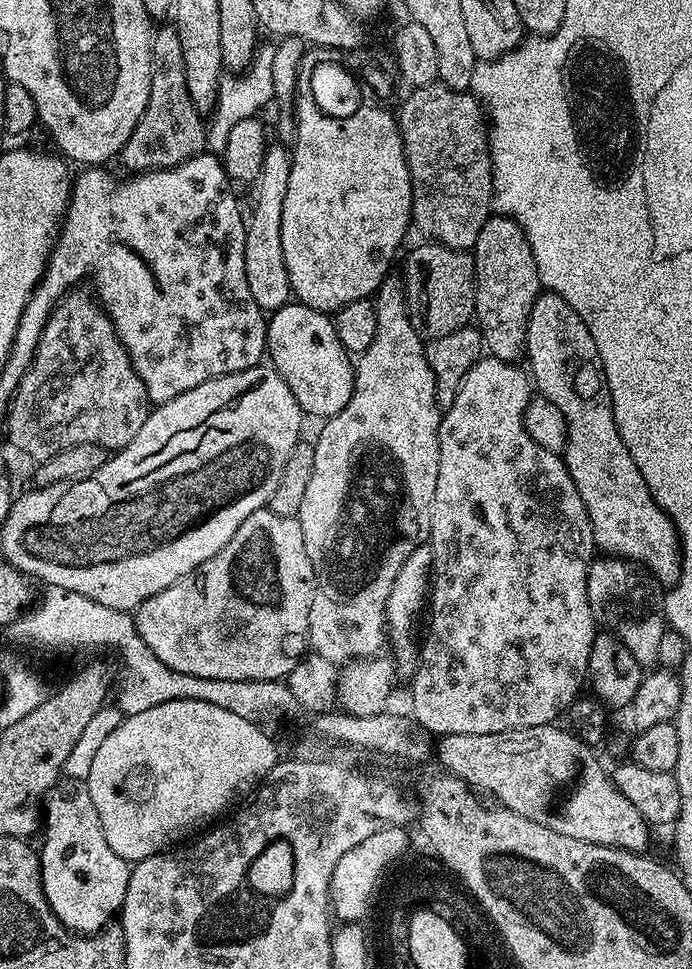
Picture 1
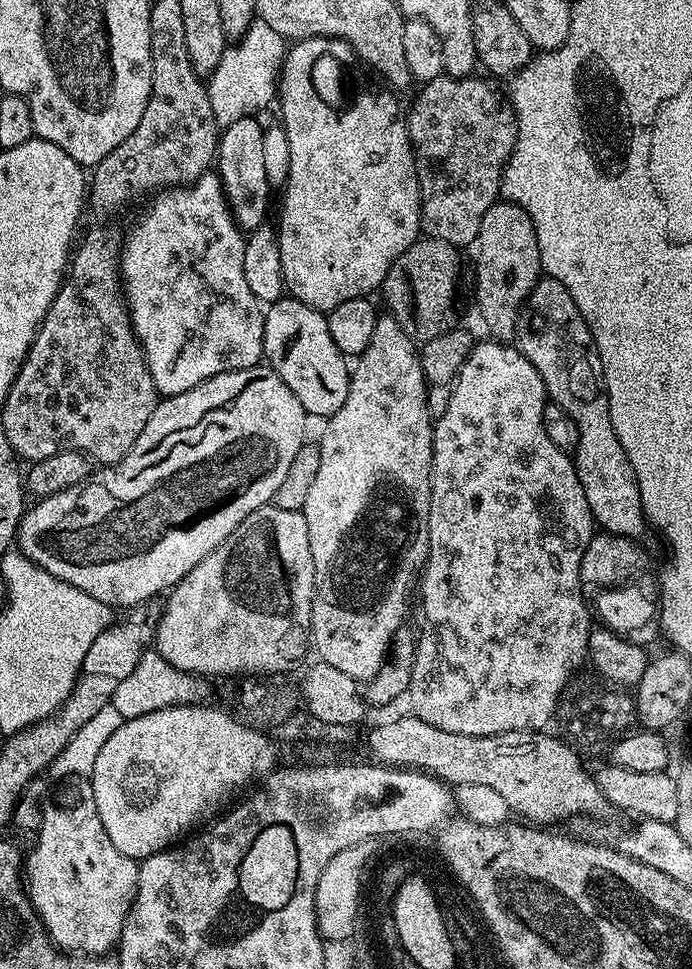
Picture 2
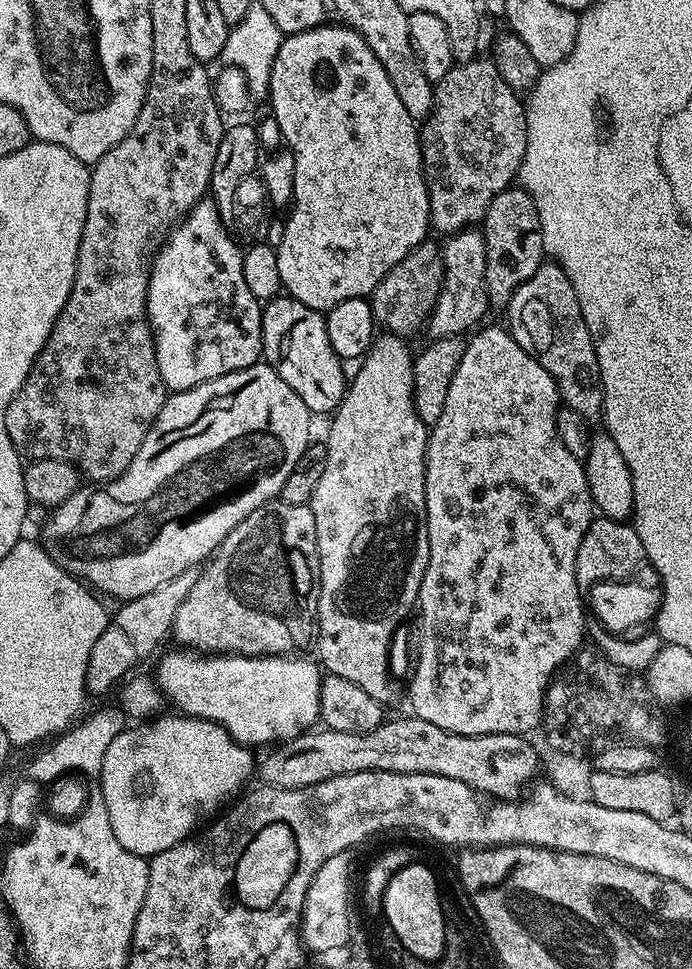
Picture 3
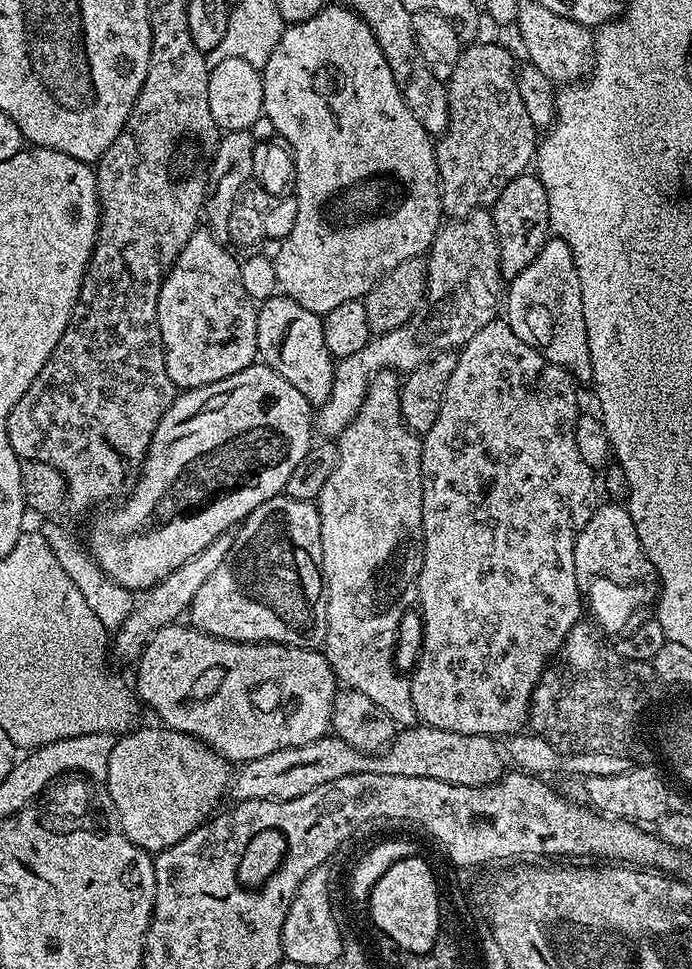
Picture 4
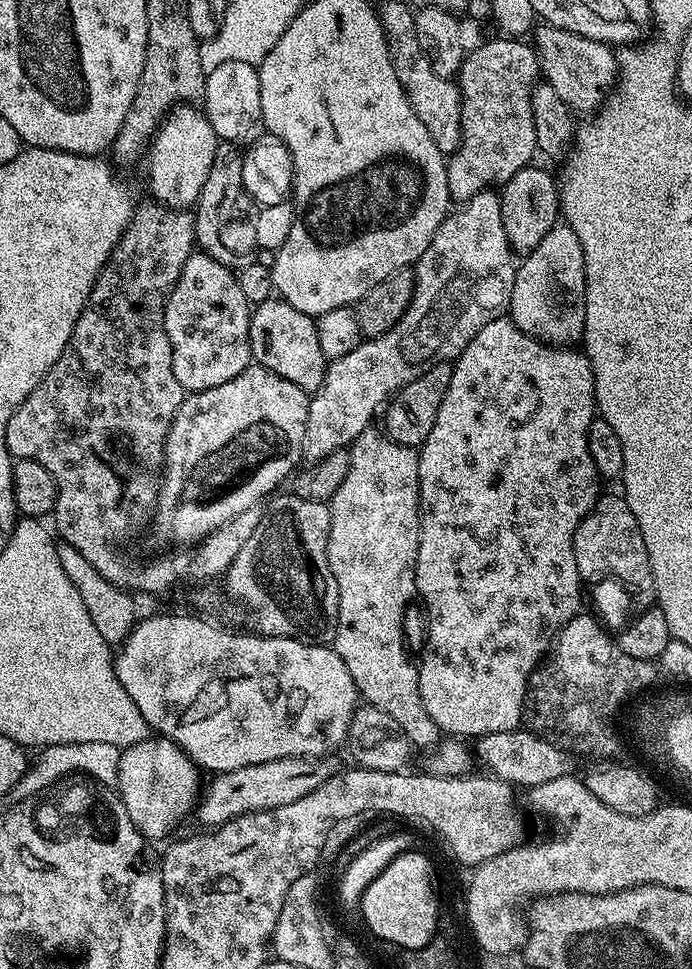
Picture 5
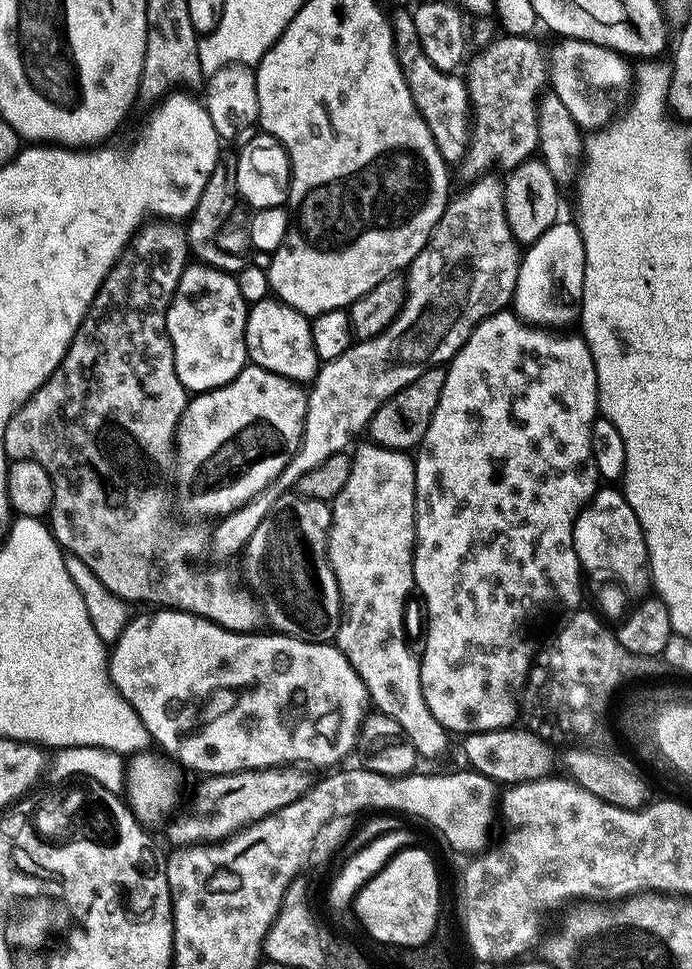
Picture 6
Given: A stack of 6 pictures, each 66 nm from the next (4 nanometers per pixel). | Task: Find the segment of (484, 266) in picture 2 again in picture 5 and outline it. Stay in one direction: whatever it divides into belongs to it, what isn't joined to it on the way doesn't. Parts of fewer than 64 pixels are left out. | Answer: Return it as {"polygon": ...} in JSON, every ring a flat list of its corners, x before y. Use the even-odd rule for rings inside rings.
{"polygon":[[529,166,518,170,514,178,510,178,499,189,502,206,502,226,506,226,506,238,510,242,513,253,527,254,536,249,546,238,552,228,557,227,560,211,560,193,557,181,548,172]]}

